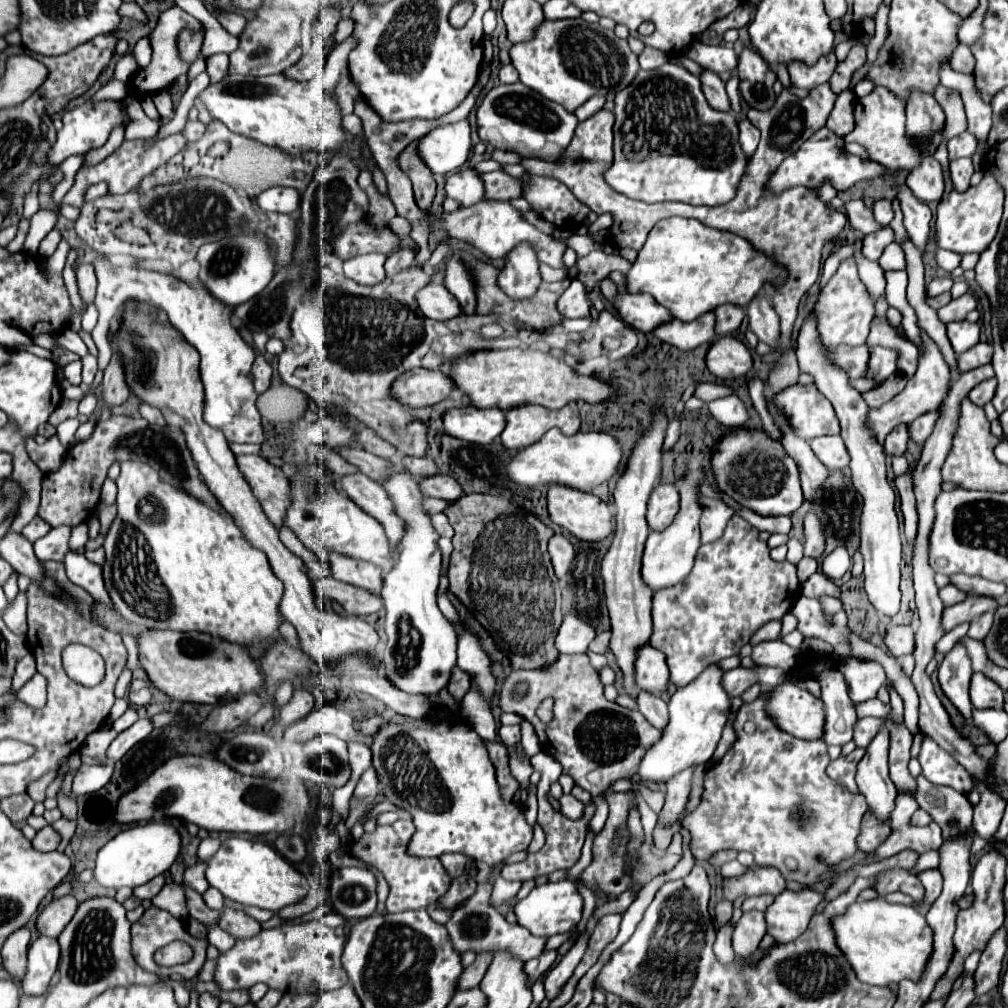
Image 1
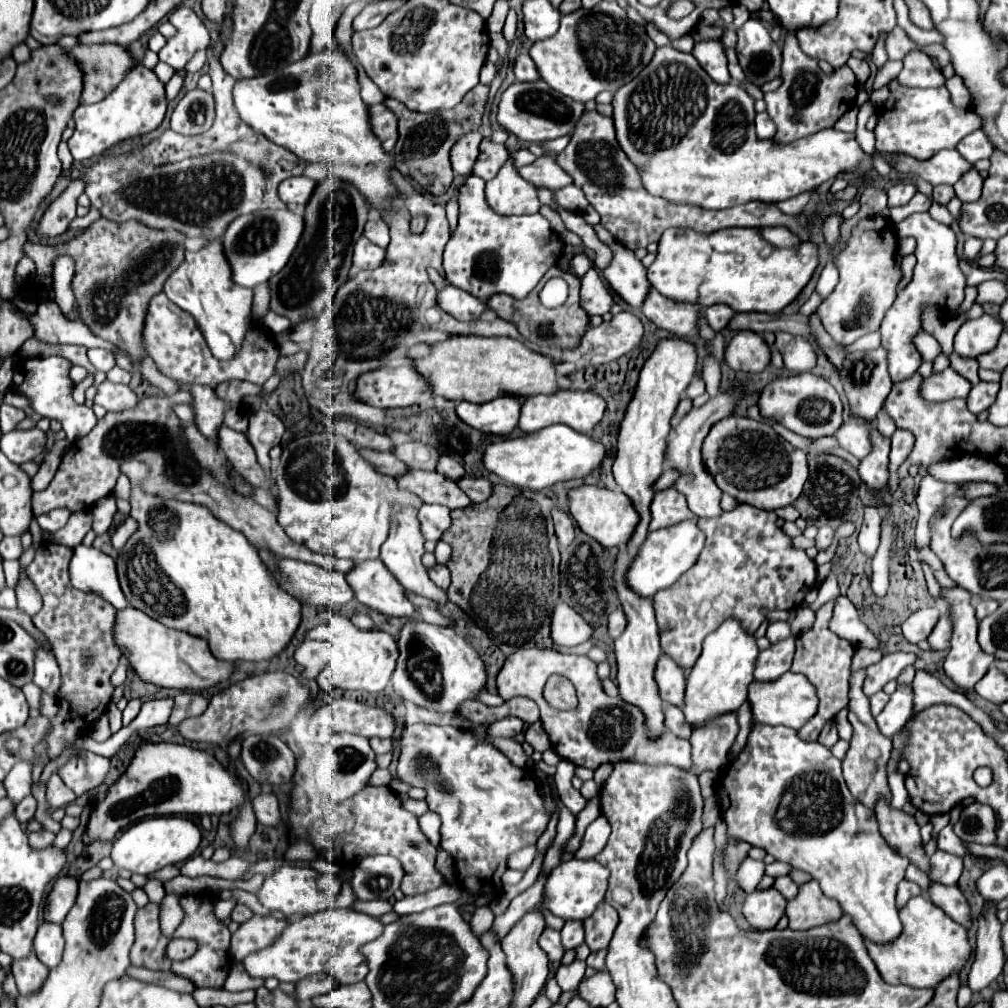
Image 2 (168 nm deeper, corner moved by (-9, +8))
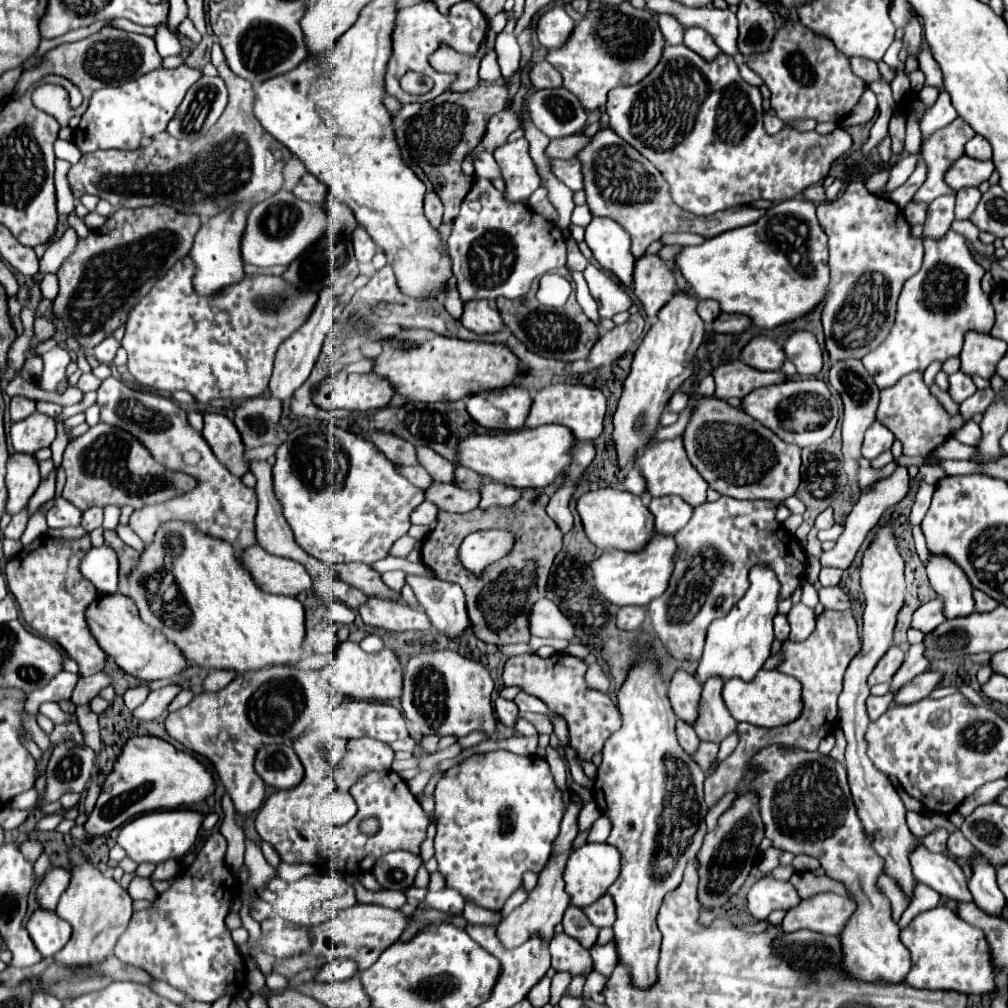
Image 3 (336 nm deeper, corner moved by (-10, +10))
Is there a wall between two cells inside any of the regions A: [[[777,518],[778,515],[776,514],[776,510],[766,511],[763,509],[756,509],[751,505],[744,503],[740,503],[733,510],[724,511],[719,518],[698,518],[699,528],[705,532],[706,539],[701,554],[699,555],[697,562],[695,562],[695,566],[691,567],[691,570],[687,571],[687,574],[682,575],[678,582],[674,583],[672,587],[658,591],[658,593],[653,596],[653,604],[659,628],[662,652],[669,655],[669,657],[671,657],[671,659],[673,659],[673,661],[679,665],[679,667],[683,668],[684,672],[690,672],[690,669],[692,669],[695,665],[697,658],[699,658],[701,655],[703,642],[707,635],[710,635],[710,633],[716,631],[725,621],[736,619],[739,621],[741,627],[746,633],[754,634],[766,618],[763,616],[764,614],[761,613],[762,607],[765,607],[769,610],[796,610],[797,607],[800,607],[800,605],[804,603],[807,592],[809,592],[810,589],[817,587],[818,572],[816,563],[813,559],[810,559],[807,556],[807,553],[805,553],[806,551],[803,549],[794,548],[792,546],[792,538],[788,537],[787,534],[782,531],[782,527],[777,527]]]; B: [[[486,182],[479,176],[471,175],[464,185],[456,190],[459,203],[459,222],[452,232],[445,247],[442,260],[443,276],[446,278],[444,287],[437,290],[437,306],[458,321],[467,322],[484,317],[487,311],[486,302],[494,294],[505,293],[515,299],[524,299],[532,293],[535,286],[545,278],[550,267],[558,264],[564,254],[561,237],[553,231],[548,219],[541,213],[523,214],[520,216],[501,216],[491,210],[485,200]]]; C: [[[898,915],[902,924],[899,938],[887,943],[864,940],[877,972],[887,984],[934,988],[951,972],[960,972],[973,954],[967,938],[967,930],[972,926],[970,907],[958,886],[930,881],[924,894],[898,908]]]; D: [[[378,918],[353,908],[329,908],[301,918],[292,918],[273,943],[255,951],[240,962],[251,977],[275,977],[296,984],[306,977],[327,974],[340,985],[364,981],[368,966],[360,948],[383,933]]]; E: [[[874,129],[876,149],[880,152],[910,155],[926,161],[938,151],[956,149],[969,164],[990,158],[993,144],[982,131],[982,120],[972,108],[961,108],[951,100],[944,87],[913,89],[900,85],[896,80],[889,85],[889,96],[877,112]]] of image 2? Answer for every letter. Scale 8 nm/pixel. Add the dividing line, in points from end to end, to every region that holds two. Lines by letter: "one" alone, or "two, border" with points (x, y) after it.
A: one
B: two, border (446, 282), (448, 281), (459, 286), (485, 302)
C: two, border (923, 895), (930, 898), (944, 912), (967, 928)
D: one
E: two, border (980, 127), (961, 138), (956, 143), (956, 148)

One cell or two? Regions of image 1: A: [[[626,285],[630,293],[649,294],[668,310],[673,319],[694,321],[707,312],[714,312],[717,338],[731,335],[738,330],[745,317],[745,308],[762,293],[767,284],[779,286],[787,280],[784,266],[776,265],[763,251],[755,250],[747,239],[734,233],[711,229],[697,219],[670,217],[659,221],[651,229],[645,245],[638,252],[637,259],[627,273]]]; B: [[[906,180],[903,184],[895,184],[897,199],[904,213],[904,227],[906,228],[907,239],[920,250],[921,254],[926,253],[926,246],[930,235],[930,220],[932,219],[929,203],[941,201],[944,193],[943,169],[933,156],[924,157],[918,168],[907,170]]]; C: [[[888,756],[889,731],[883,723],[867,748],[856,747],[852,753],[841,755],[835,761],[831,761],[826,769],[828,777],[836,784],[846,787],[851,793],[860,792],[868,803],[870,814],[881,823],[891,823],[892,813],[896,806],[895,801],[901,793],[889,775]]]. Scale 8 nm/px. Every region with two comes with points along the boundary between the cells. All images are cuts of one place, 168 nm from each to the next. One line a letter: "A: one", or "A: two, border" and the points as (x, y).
A: two, border (744, 308), (727, 302), (719, 304), (712, 311)
B: two, border (905, 183), (918, 198), (927, 204)
C: two, border (866, 748), (865, 753), (857, 763), (854, 778), (859, 791)

